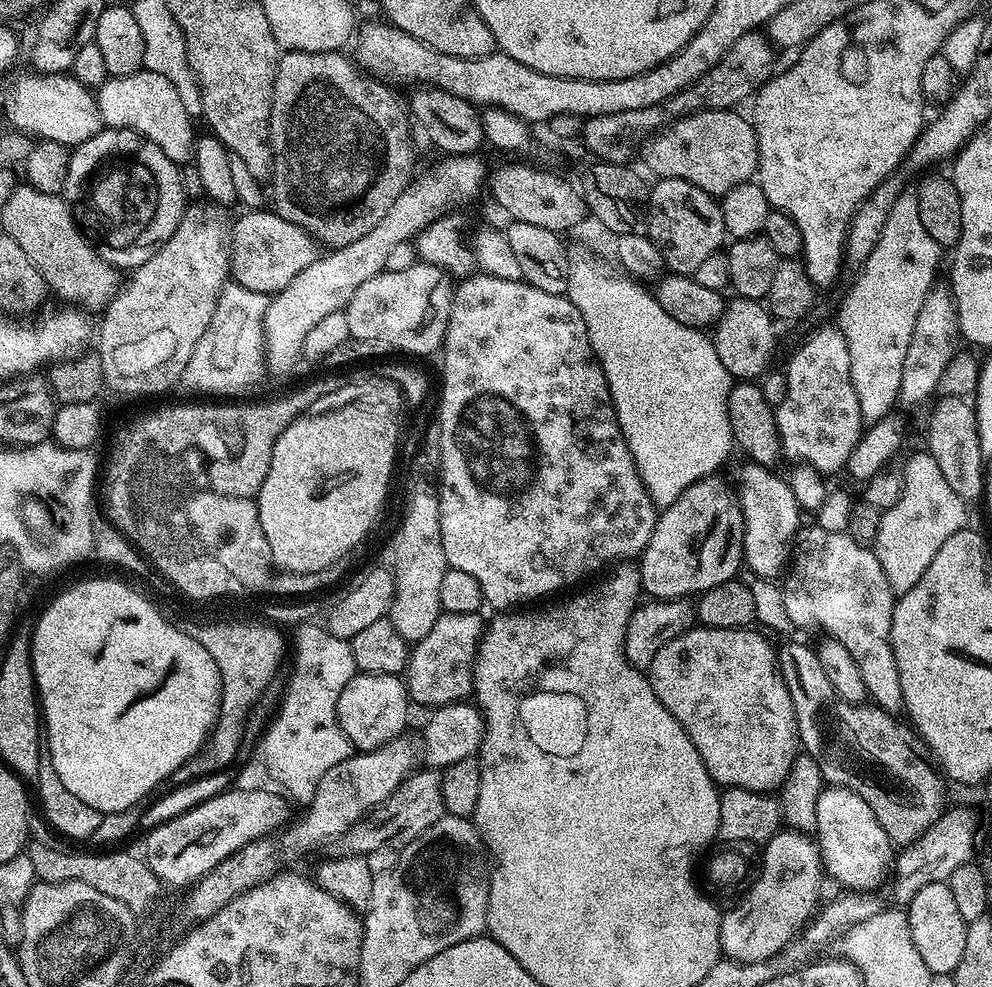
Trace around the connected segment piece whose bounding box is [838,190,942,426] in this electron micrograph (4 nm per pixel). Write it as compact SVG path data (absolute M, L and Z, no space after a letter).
M915 191L901 192L894 202L894 210L890 210L886 218L886 226L882 229L882 238L878 238L878 246L874 246L874 254L870 254L864 267L855 273L856 281L840 304L838 327L846 340L846 350L850 354L850 378L854 394L858 396L858 406L865 425L874 425L889 415L895 409L892 407L900 400L902 362L906 362L906 346L910 346L918 310L922 310L922 302L934 283L933 276L940 262L940 255L940 244L934 242L934 238L930 238L929 232L926 231L926 226L922 226Z

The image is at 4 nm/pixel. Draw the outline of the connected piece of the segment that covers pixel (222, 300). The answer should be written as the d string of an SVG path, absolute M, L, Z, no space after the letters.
M235 282L225 283L216 298L216 309L190 354L190 362L186 362L183 387L213 392L216 398L228 398L231 392L250 387L264 368L263 322L268 302L265 293L246 290Z

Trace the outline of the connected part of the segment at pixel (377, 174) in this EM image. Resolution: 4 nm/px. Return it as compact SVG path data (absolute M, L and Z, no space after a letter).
M285 51L280 58L280 65L276 67L276 77L274 78L274 98L270 106L270 130L268 140L272 144L272 200L274 211L286 222L294 222L303 232L308 233L317 245L327 246L329 249L341 248L350 242L358 242L362 234L370 234L374 226L378 226L378 218L394 206L394 198L402 194L414 179L412 167L416 164L416 152L412 149L412 132L408 129L410 116L400 105L400 100L395 96L393 89L387 83L381 82L365 74L351 59L348 60L339 51L334 52L290 52Z

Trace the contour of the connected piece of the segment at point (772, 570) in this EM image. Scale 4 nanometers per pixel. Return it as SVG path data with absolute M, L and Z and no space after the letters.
M747 463L740 474L739 482L736 482L737 499L744 518L744 559L745 565L758 576L770 578L785 569L791 557L792 541L800 528L798 522L802 517L799 504L791 493L787 481L780 475L776 476L773 469L763 467L760 464Z

